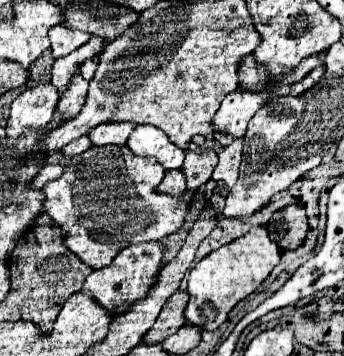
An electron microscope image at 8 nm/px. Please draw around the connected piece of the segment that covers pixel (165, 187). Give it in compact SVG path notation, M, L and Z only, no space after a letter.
M168 170L164 180L158 186L160 194L168 194L168 196L180 196L186 192L186 178L180 170Z

